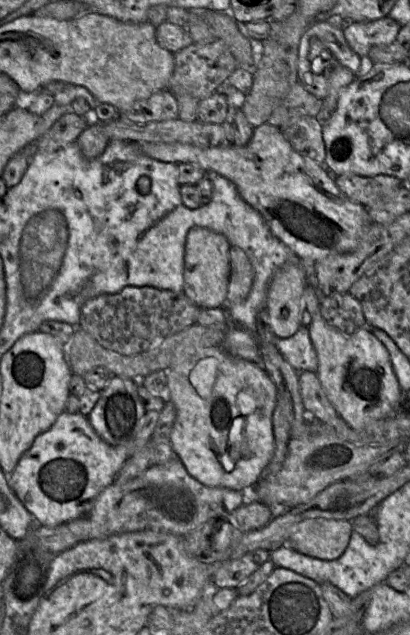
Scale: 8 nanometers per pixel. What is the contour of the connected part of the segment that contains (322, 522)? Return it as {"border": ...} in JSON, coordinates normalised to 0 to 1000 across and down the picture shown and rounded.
{"border":[[[773,816],[720,828],[693,860],[783,882],[815,882],[849,860],[861,827],[846,819]]]}

